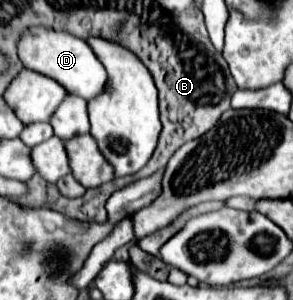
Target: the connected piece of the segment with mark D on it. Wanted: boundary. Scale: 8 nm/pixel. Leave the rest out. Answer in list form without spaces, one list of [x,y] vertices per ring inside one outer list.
[[[42,25],[24,29],[16,41],[16,49],[26,69],[52,77],[68,93],[78,93],[80,97],[90,99],[90,97],[96,97],[100,89],[106,87],[106,79],[108,79],[106,71],[102,63],[98,61],[98,57],[94,55],[94,51],[90,49],[90,45],[66,31],[56,31],[56,29],[42,27]]]

